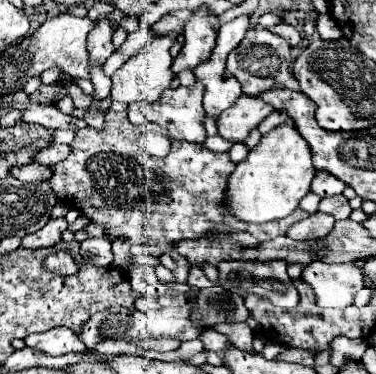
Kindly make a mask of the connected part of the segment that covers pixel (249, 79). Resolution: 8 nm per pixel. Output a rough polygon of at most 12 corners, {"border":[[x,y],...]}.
{"border":[[249,28],[227,70],[245,94],[281,84],[299,90],[291,48],[265,28]]}

